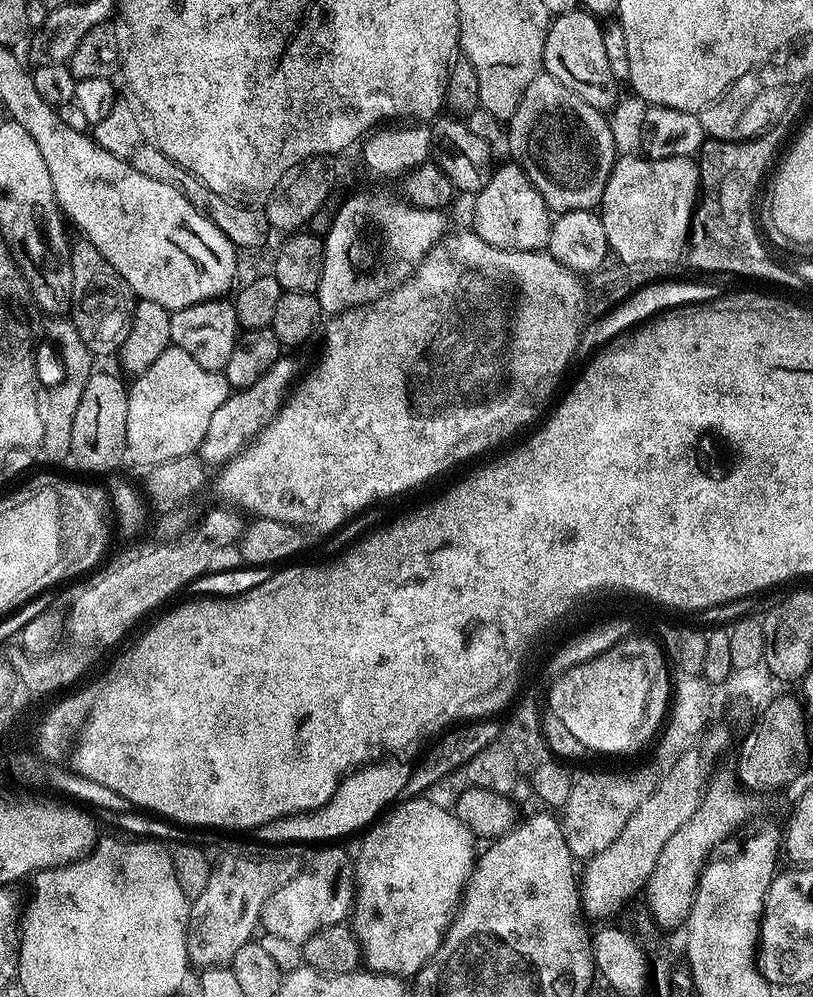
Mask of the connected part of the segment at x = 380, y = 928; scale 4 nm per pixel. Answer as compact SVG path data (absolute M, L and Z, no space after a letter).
M423 795L412 799L401 799L387 815L376 820L363 833L364 841L360 844L360 853L357 851L354 856L356 866L356 902L354 905L356 924L354 923L354 931L360 940L363 961L366 964L368 962L367 967L373 972L385 972L391 976L412 978L420 969L427 966L433 954L438 950L438 946L443 942L444 935L448 933L449 923L457 914L466 895L468 881L472 878L472 869L476 866L478 859L478 848L475 848L475 844L478 844L477 837L473 836L472 831L460 821L451 807L443 808L442 805L435 804L434 801L428 799Z

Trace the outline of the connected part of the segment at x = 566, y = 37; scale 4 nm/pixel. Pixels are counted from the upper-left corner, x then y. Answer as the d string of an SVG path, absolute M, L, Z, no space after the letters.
M583 10L559 13L548 25L543 71L558 78L566 90L574 90L582 102L590 102L590 106L601 110L612 110L618 101L618 83L610 74L605 51L605 29L602 26L600 28L600 24L597 17Z

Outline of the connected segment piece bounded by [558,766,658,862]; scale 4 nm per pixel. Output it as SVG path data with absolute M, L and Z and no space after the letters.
M648 766L636 768L633 772L584 772L572 781L570 795L564 807L559 809L560 829L566 838L566 846L577 861L587 862L593 856L602 854L618 834L622 826L630 822L630 814L650 798L658 781L650 776Z

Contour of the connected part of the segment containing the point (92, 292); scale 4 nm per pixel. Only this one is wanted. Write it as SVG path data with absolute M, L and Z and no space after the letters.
M86 239L72 244L70 270L72 271L72 307L70 319L78 330L82 342L91 350L93 357L108 356L119 353L122 342L126 342L126 334L130 334L132 325L132 309L134 297L130 286L98 254L98 250Z

